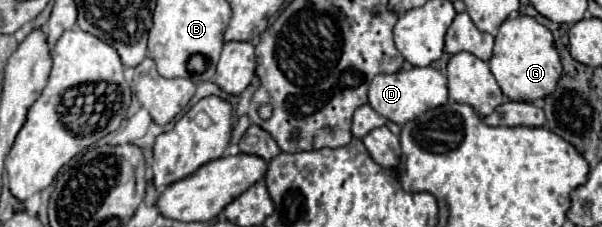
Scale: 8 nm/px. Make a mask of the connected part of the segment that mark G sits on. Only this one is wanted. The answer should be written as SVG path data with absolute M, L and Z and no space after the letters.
M512 16L506 18L496 34L494 56L488 60L490 70L502 88L504 96L510 100L538 100L548 96L552 88L556 88L556 80L560 78L562 64L560 56L554 48L552 32L536 22L532 16Z

